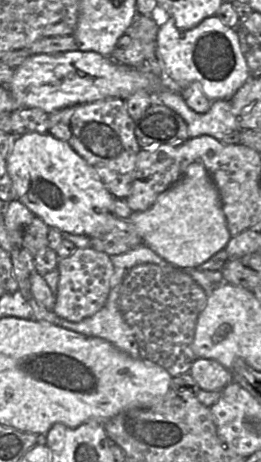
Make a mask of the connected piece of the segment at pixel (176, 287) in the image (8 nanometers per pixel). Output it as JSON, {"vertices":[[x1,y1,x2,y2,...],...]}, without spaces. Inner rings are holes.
{"vertices":[[144,263,129,269,120,287,119,307,124,320,135,335,139,359,163,367,172,377,189,372,194,361,199,358,192,350,192,342,196,323,206,306,207,297,204,289,178,267]]}

